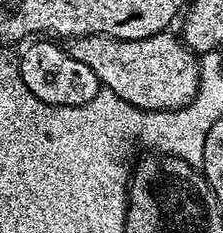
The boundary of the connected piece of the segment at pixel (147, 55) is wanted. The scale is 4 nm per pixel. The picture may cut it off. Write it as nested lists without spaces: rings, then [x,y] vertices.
[[[165,31],[150,35],[150,39],[86,35],[71,38],[66,48],[74,59],[86,63],[86,67],[98,75],[101,86],[118,95],[118,99],[126,99],[126,103],[146,111],[182,109],[198,91],[200,63],[197,54],[186,48],[179,36],[171,37],[170,34]]]

